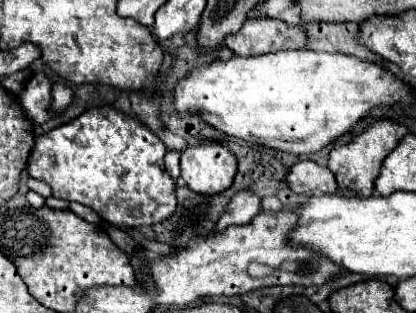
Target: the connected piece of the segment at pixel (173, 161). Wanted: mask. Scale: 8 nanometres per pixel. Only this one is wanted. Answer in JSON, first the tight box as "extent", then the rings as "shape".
{"extent":[164,151,180,179],"shape":[[[168,151],[164,157],[166,163],[166,171],[170,173],[172,179],[180,177],[180,151]]]}

